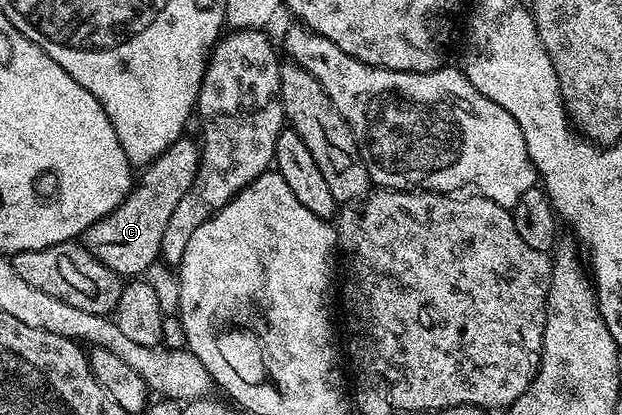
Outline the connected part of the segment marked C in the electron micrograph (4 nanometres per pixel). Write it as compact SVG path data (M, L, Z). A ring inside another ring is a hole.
M183 135L175 143L171 143L171 147L167 147L167 151L163 151L152 161L150 165L144 166L142 175L134 184L133 188L123 199L123 203L109 213L103 219L96 221L91 227L87 227L87 231L83 235L83 244L85 249L95 255L95 259L99 259L99 263L103 263L112 271L125 279L133 279L144 269L149 269L161 256L161 244L163 243L163 231L167 231L167 222L171 219L175 206L179 204L179 199L183 199L183 195L187 195L187 191L191 187L191 183L197 174L197 168L201 162L201 150L196 140L188 141L188 136Z

